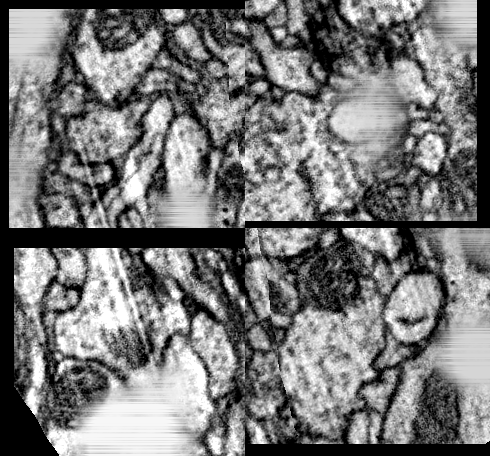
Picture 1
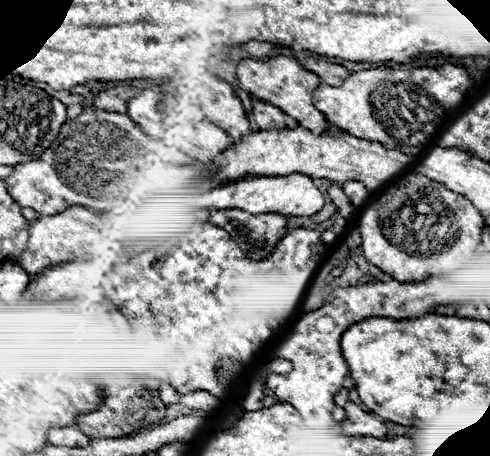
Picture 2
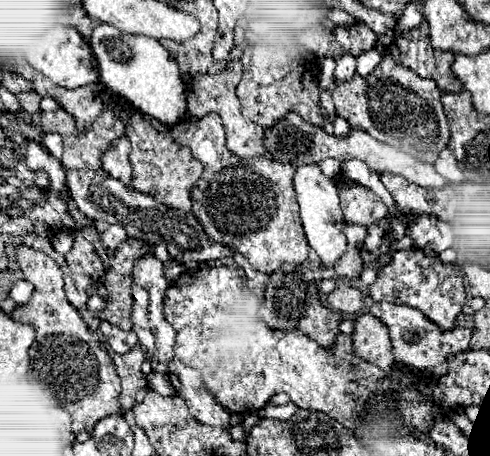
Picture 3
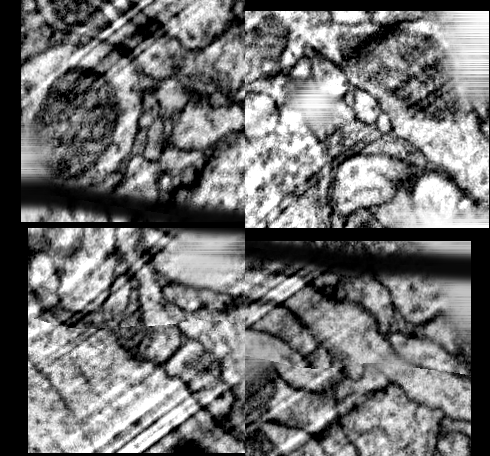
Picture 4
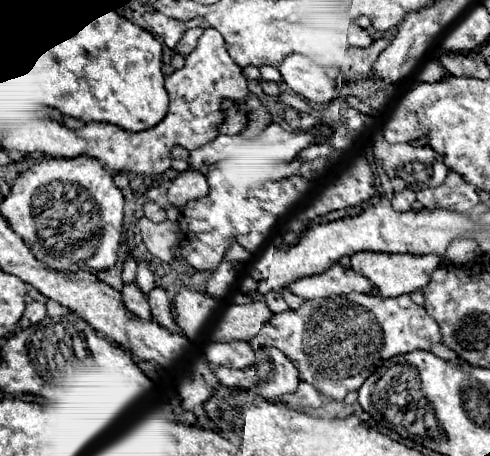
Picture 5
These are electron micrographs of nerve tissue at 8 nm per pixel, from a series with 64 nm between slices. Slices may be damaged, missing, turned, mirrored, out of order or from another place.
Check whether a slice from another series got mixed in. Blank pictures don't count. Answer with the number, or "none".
3

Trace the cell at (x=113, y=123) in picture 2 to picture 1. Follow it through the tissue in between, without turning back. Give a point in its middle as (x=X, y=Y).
(x=124, y=319)

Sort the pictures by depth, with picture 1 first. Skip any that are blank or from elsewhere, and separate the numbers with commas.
1, 4, 5, 2

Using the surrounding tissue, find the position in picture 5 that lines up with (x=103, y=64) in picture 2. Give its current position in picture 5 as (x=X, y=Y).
(x=313, y=432)

